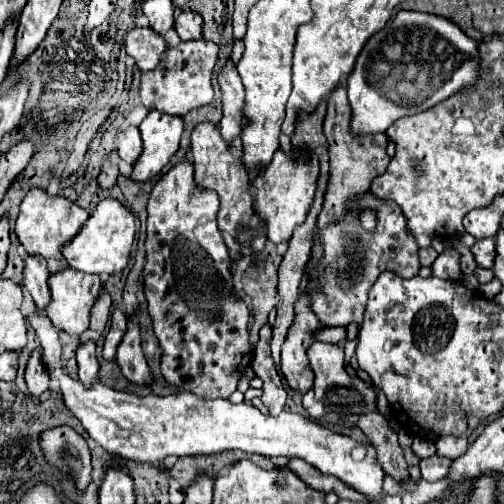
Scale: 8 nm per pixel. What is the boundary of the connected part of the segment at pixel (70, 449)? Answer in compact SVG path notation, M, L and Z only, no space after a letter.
M57 427L45 431L39 437L39 445L45 451L45 459L51 465L71 473L77 479L77 487L85 489L91 481L91 453L87 441L69 427Z

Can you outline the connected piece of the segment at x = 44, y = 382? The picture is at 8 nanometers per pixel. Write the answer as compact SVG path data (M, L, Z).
M35 349L29 357L29 363L25 369L25 381L27 381L29 393L33 397L39 397L41 393L45 393L49 389L49 373L41 361L41 349Z

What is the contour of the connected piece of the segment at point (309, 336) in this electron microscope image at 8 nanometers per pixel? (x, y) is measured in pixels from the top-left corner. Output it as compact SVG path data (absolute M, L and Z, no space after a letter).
M303 291L297 305L295 305L295 323L283 343L281 351L281 373L287 385L297 393L307 393L313 387L313 371L307 359L307 347L315 341L313 329L323 327L315 313L309 307L311 297Z

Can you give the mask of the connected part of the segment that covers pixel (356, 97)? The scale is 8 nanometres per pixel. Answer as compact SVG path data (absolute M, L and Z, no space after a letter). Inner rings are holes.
M399 11L387 23L387 27L383 27L383 31L377 31L367 41L363 53L359 53L359 59L355 61L351 77L347 79L347 93L351 105L349 131L353 131L353 135L385 133L387 127L393 125L397 119L427 111L443 103L443 99L449 99L459 91L469 91L471 87L475 87L481 75L479 43L481 41L465 35L459 29L459 25L447 17L433 13L419 13L419 11Z

